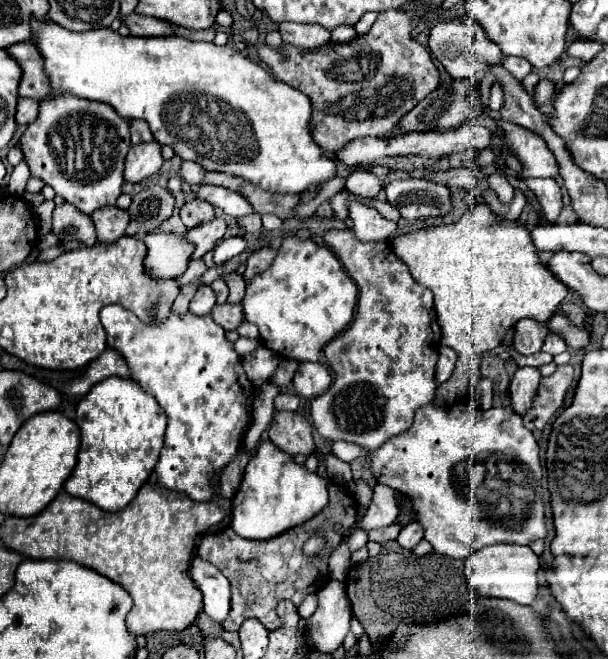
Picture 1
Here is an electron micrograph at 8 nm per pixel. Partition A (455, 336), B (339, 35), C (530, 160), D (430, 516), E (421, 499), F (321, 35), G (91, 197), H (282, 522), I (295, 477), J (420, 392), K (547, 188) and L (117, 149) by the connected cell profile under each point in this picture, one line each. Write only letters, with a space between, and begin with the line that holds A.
A
B
C
D E
F
G L
H I
J
K

